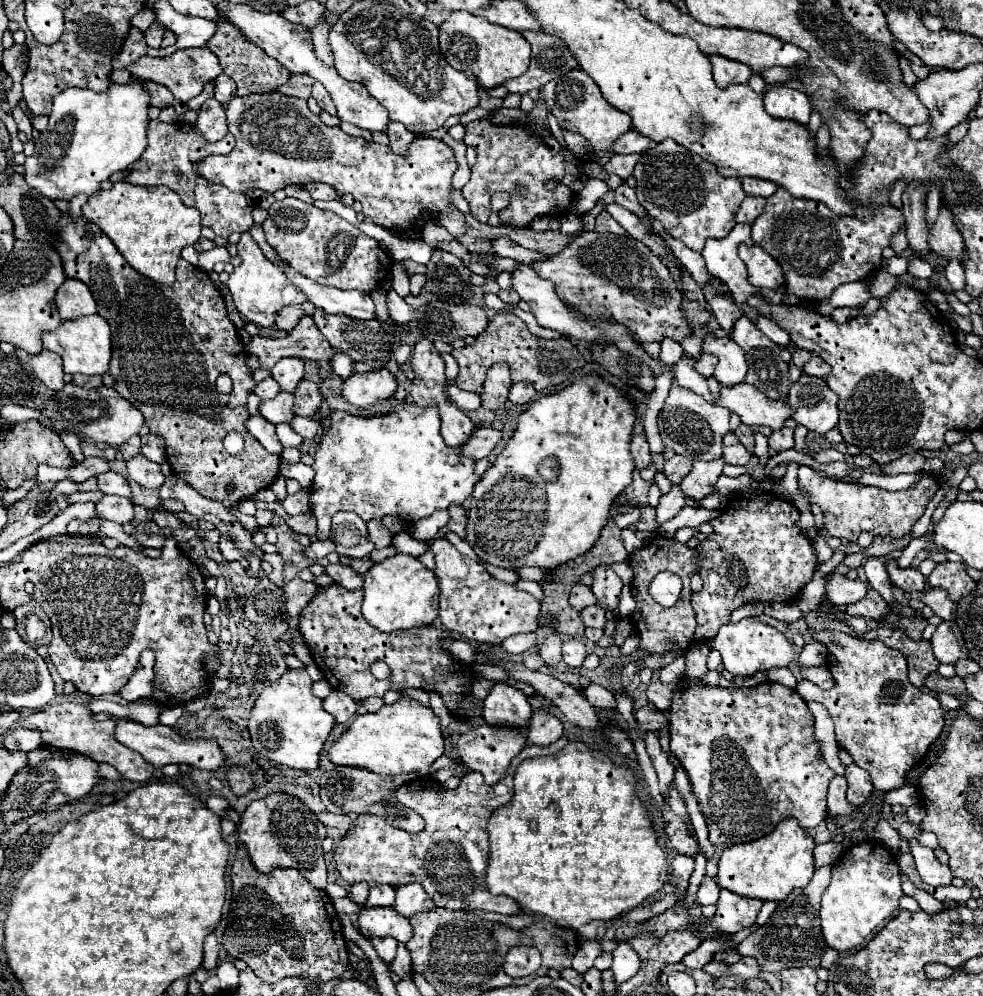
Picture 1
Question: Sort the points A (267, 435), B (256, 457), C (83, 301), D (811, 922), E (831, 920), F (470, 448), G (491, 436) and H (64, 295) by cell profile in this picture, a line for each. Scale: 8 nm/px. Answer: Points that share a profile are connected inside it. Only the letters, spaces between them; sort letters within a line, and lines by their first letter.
A
B
C H
D
E
F G

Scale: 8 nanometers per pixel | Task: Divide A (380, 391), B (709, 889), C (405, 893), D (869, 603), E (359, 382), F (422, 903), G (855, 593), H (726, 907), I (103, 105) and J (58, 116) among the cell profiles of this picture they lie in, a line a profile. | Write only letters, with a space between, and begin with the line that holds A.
A E
B
C F
D
G
H
I J

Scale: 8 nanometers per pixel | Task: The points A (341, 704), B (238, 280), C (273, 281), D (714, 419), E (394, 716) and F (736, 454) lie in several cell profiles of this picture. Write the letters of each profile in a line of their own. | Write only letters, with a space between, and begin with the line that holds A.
A
B C
D
E
F

